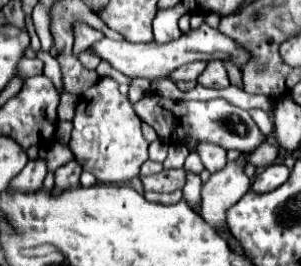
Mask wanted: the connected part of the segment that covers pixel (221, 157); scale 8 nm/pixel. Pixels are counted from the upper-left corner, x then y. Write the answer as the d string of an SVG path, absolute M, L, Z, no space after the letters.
M201 142L197 146L197 152L205 164L205 168L213 174L217 170L221 170L225 164L227 164L227 150L217 146L217 144L211 144L211 142Z

